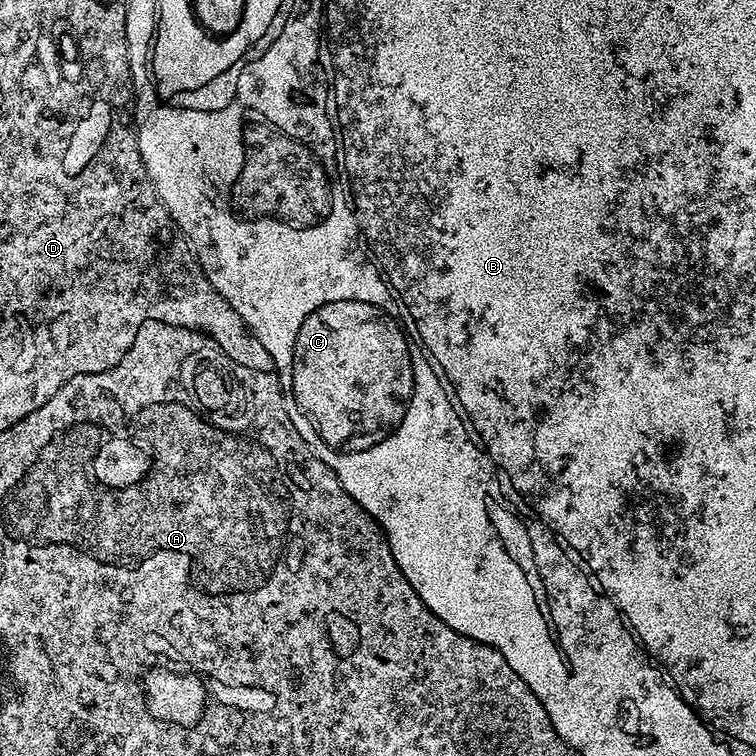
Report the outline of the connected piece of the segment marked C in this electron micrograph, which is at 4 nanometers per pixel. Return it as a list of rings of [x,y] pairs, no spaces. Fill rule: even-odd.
[[[336,296],[336,300],[324,300],[324,304],[316,304],[316,308],[308,308],[304,316],[300,316],[300,324],[296,324],[296,336],[292,336],[292,360],[288,360],[288,384],[284,387],[286,404],[296,404],[296,412],[308,420],[308,428],[312,428],[312,436],[328,448],[328,452],[336,452],[336,456],[364,456],[364,452],[372,452],[372,448],[380,448],[380,444],[388,444],[400,428],[404,428],[404,420],[408,420],[408,412],[412,412],[412,400],[416,400],[416,352],[412,352],[412,332],[408,332],[408,324],[392,312],[392,308],[384,308],[384,304],[376,304],[376,300],[360,300],[360,296]]]

